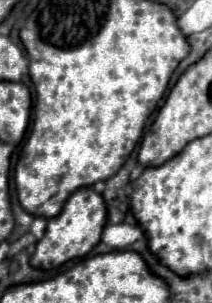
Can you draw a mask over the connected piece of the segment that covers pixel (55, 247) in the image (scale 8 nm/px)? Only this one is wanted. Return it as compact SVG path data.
M82 187L82 189L74 191L68 197L62 213L58 217L48 219L46 235L38 241L30 263L34 267L52 269L52 267L60 267L62 263L66 263L70 259L86 257L102 237L102 231L106 225L106 213L108 213L106 201L94 187Z

